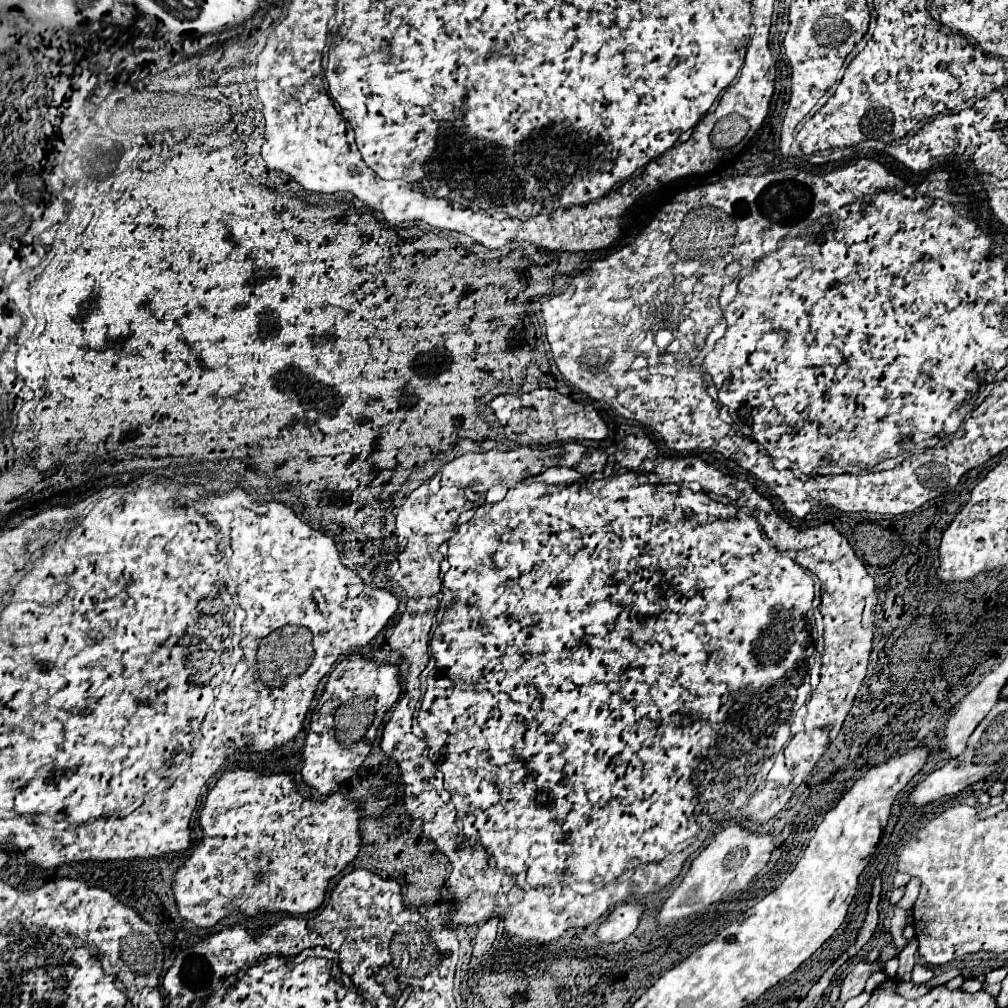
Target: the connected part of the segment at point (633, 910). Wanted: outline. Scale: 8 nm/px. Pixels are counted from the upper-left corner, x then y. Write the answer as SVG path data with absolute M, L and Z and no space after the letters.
M624 902L624 904L616 906L610 912L610 916L598 926L596 938L602 944L614 944L614 942L628 938L636 930L644 910L646 908L642 904L636 904L636 902Z

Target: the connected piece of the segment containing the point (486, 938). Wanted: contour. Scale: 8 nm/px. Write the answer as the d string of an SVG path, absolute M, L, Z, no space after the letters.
M490 918L476 936L476 944L474 944L474 956L482 956L484 952L490 950L494 938L496 938L496 926L498 926L498 918Z

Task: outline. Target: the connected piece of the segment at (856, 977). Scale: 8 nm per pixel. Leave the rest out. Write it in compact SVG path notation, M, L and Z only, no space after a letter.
M888 944L888 946L880 952L880 958L878 958L876 962L868 962L868 960L858 962L858 964L854 966L854 970L852 970L852 972L844 978L844 982L842 982L840 1000L842 1000L842 1002L846 1002L846 1000L850 1000L850 998L854 998L854 996L862 994L862 992L864 992L864 984L866 984L868 976L870 976L870 974L874 974L874 972L878 972L878 970L882 970L882 966L884 966L890 958L894 958L894 954L896 954L894 944Z

